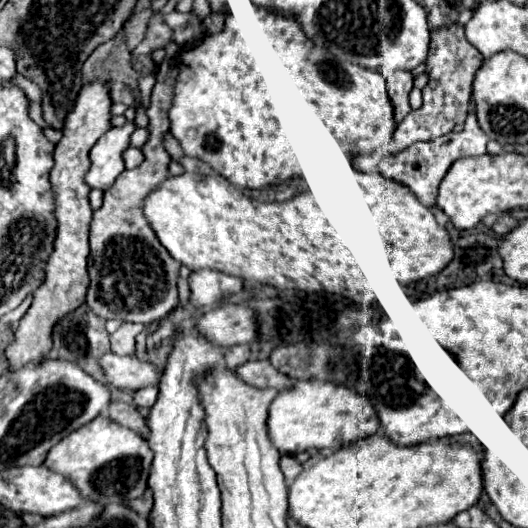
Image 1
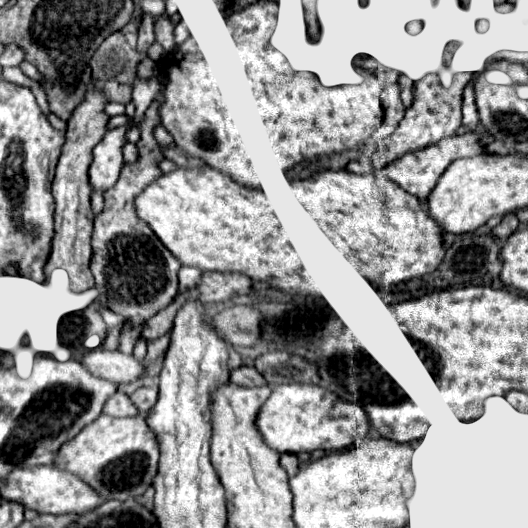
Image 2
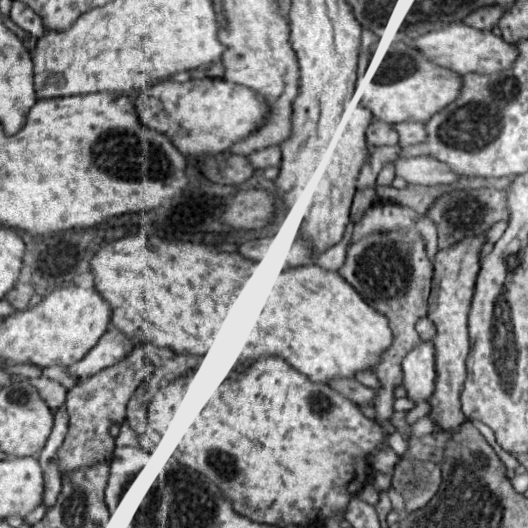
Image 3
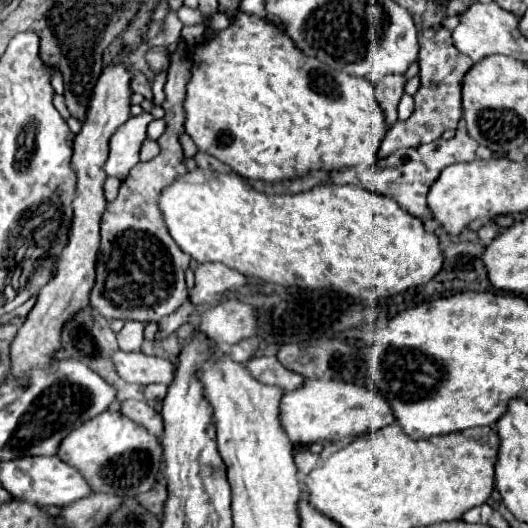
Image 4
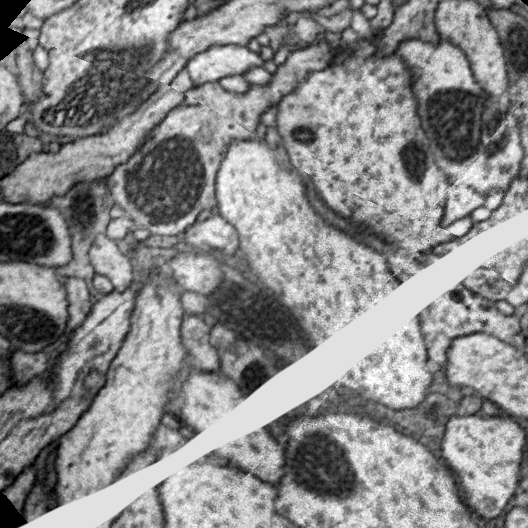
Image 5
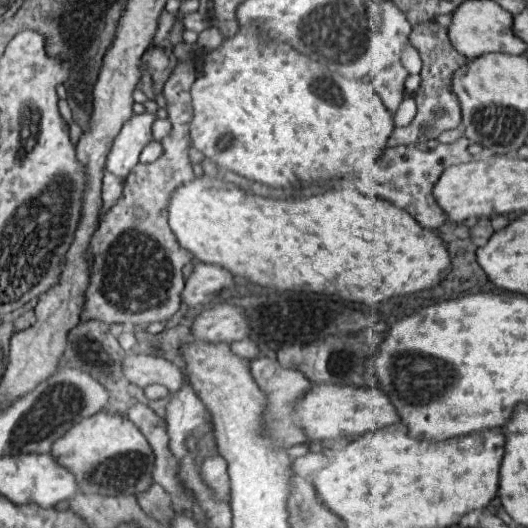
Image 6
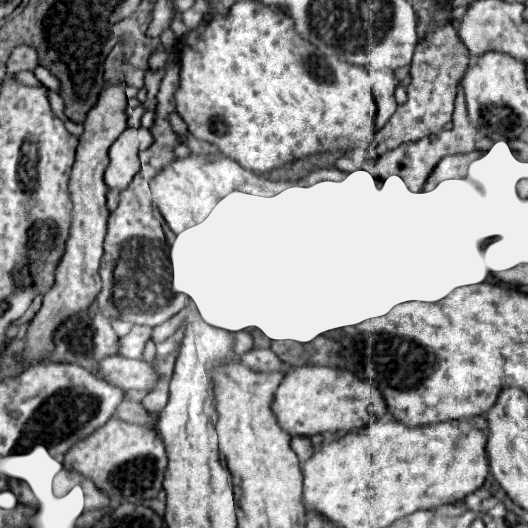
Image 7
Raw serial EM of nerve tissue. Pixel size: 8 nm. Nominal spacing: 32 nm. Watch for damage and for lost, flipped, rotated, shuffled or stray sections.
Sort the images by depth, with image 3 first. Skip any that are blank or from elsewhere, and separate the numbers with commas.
3, 2, 7, 1, 4, 5, 6

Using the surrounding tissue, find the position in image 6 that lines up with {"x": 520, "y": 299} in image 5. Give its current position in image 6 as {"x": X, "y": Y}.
{"x": 454, "y": 119}

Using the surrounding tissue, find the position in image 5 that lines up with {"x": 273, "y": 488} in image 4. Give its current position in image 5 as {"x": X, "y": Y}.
{"x": 126, "y": 432}

